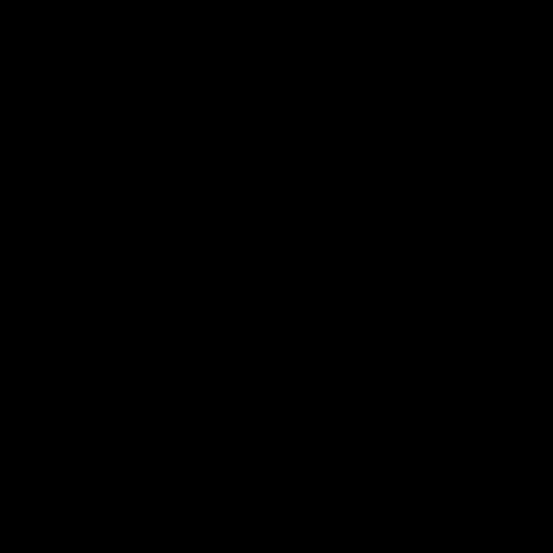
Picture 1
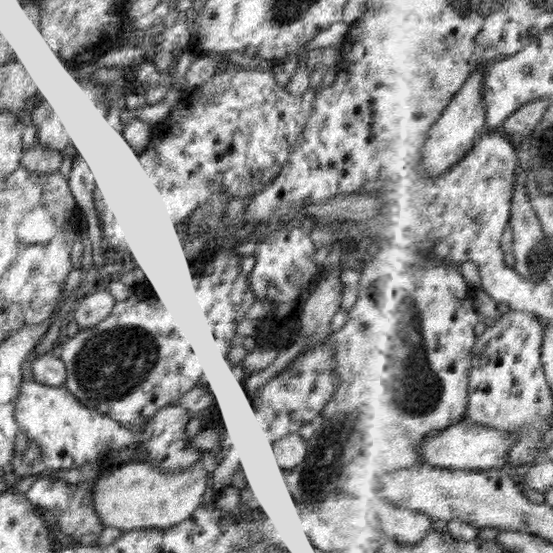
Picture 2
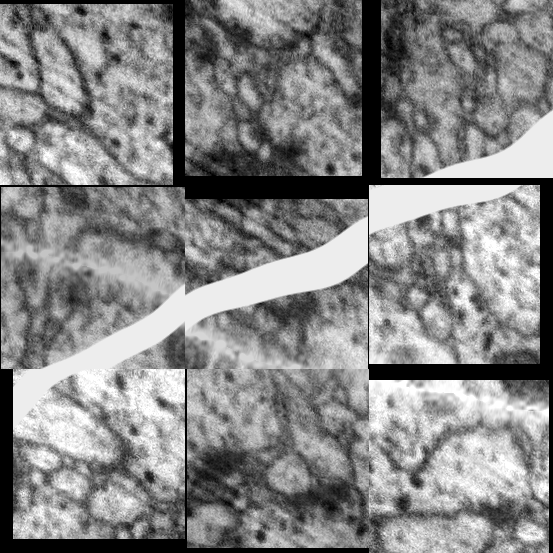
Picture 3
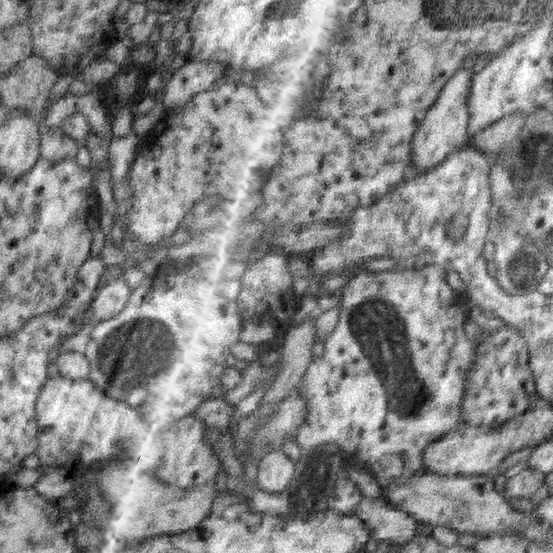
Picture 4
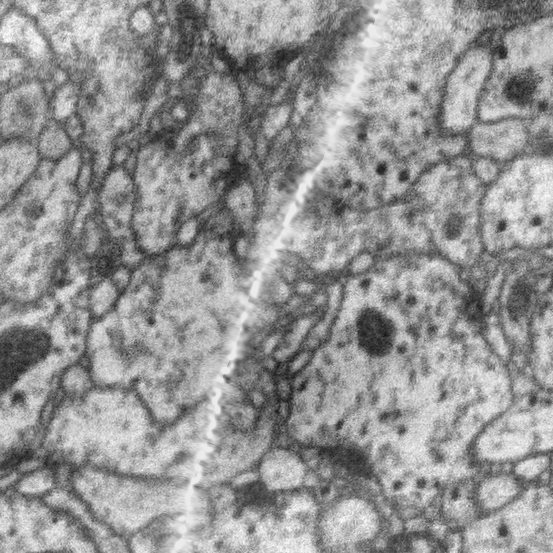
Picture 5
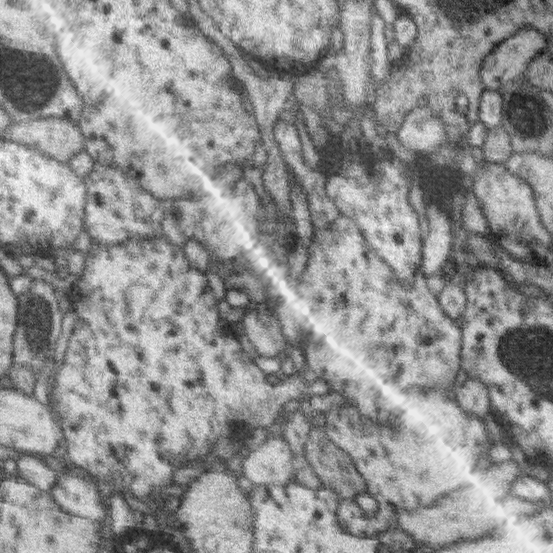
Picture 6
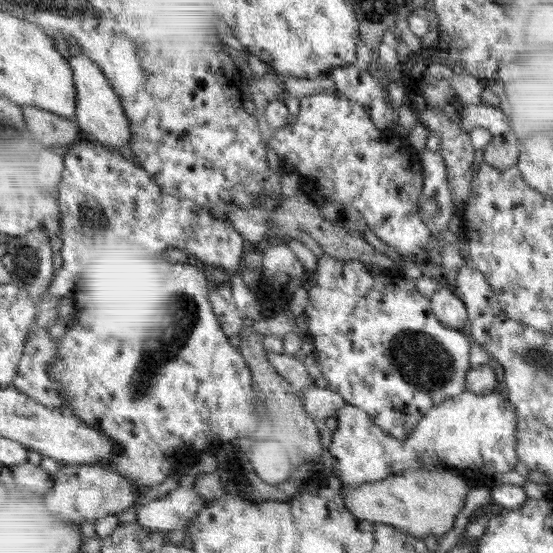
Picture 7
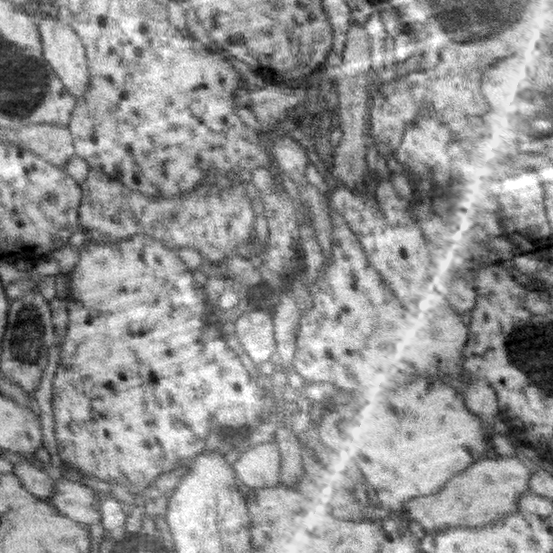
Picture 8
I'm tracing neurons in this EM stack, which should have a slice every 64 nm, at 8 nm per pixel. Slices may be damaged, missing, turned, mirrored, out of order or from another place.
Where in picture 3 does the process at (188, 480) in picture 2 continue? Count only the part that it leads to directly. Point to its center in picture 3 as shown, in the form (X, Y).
(444, 546)

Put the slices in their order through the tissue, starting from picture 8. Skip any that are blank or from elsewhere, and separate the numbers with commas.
8, 6, 5, 3, 7, 4, 2

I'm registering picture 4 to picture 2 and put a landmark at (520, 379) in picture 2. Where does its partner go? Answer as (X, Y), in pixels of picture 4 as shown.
(509, 384)

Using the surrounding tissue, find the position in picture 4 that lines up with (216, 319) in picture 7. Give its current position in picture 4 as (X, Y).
(332, 329)

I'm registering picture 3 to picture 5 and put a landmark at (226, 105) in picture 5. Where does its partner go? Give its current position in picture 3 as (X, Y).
(301, 84)

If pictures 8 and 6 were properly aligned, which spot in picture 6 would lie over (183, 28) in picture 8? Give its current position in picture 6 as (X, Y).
(182, 13)

